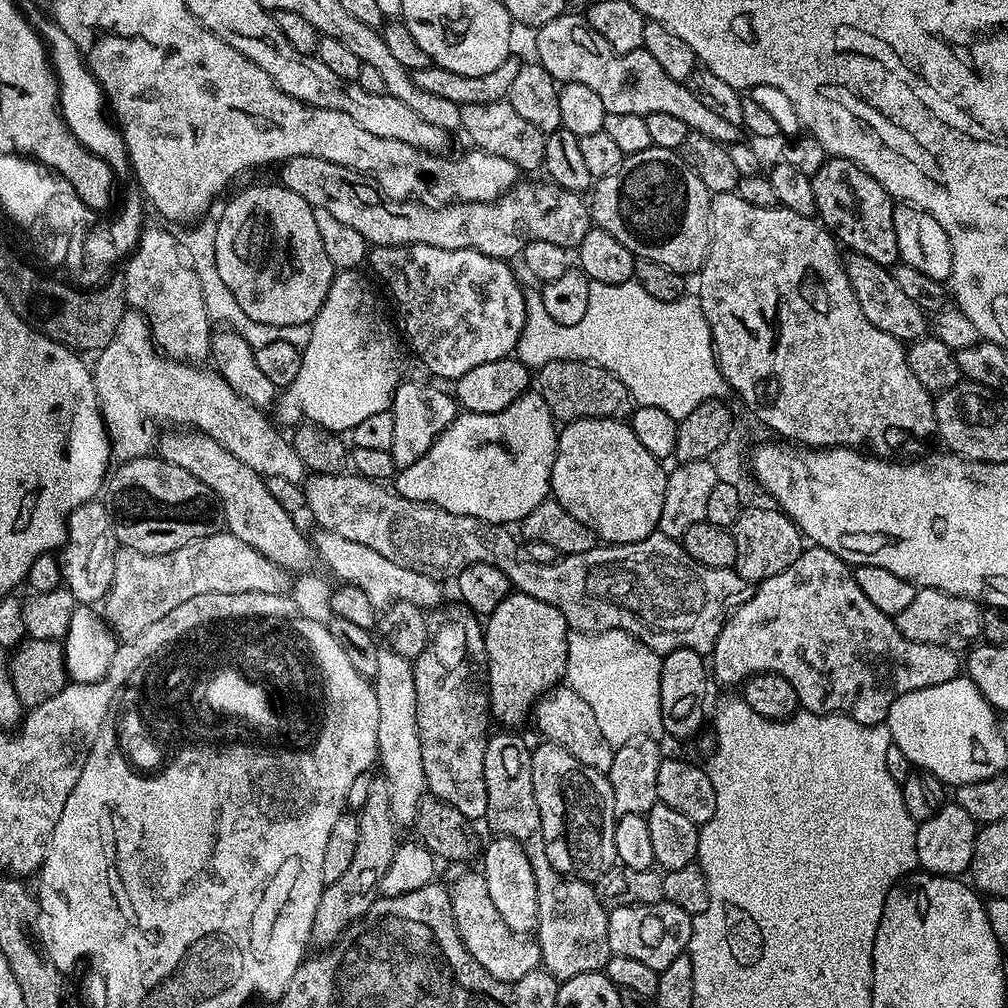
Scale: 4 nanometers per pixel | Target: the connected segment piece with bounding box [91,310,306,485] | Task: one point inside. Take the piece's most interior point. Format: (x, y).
(135, 383)

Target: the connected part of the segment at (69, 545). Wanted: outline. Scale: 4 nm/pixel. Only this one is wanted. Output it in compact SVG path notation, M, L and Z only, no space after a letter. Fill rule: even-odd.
M95 499L78 506L68 515L68 539L64 541L62 549L63 587L68 588L81 605L99 605L112 585L117 551L116 535L107 503Z

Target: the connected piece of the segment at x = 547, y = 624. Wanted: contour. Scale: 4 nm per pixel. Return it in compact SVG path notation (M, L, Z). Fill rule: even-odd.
M513 591L486 618L484 629L484 645L488 655L488 702L490 716L497 725L512 730L524 719L529 719L535 709L537 700L552 691L561 683L568 663L569 627L566 618L554 606L542 602L538 598L530 598L526 594Z

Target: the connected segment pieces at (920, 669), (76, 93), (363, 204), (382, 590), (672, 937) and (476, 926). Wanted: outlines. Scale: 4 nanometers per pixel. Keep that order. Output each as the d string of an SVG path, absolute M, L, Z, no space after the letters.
M808 546L793 564L786 566L786 570L782 570L782 574L774 574L774 578L759 581L755 585L752 597L729 616L722 626L722 634L718 634L718 642L712 647L710 672L715 683L717 680L720 684L736 684L736 686L743 685L745 680L756 675L757 672L773 672L786 678L786 682L790 682L790 686L794 686L800 699L800 708L805 712L817 712L820 716L849 716L854 718L854 722L862 722L863 724L883 724L888 719L890 706L902 694L922 690L926 686L942 686L942 682L950 682L955 676L961 675L962 660L961 657L959 660L956 656L959 655L955 648L930 646L930 642L910 642L910 638L906 638L898 630L895 619L889 613L878 610L878 606L874 606L874 602L870 602L870 598L866 598L866 594L862 594L853 569L845 560L838 558L838 554L825 548Z
M51 15L45 20L36 20L36 24L40 24L36 34L46 45L50 63L56 73L56 82L60 86L60 112L64 116L66 126L74 134L74 138L78 138L78 142L86 146L88 152L102 158L102 162L110 166L117 181L124 180L127 176L129 179L133 171L132 164L128 160L124 135L106 115L105 94L100 88L100 83L92 77L92 71L84 62L84 55L80 53L78 46L74 46L74 42L70 42L70 34L66 34L66 30L62 30L62 26L58 26Z
M295 156L289 160L283 161L279 165L278 176L279 183L283 184L285 188L294 190L294 194L298 194L298 198L306 198L306 202L310 207L317 208L318 210L330 210L330 214L334 214L334 218L338 218L338 222L342 222L345 226L351 226L352 229L358 230L358 234L362 234L362 238L368 241L369 245L379 246L381 248L396 248L399 244L425 244L426 246L438 246L442 250L478 250L482 254L486 254L490 258L498 258L499 260L511 261L514 258L519 257L521 252L524 251L524 245L530 243L532 240L541 240L542 242L554 242L557 246L562 246L569 250L575 250L579 248L582 238L586 238L586 234L594 226L592 219L592 213L589 205L584 204L579 195L575 192L568 192L564 188L559 188L557 184L551 182L545 182L540 178L528 178L525 182L517 183L515 188L504 193L503 196L493 200L492 203L487 204L486 202L466 202L465 204L445 204L443 206L429 206L426 204L419 203L414 200L390 200L385 198L380 189L372 183L369 177L365 176L362 172L356 172L352 168L347 168L341 164L335 164L334 162L326 162L326 158L310 158L309 156Z
M316 530L310 536L315 555L337 576L337 581L353 584L377 610L383 610L391 604L410 602L414 606L431 610L440 604L444 592L441 581L430 578L430 574L418 574L418 570L410 570L406 566L398 566L398 562L390 562L390 558L382 558L370 546L362 546L358 542L350 542L350 538L342 538L342 534L334 534Z
M667 902L622 906L611 909L608 914L612 955L634 958L655 972L666 970L674 958L687 953L691 933L692 917L686 914L686 910L678 910L678 906Z
M483 871L464 872L450 884L450 906L454 910L454 922L466 950L470 950L474 962L478 962L486 974L513 984L541 967L540 945L535 939L518 934L506 926L502 914L498 914L490 899L490 890L486 890Z

